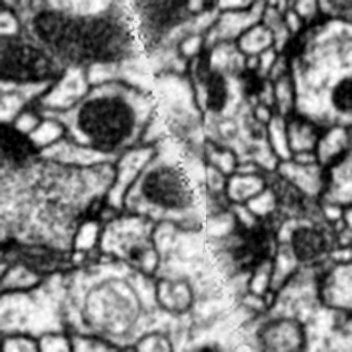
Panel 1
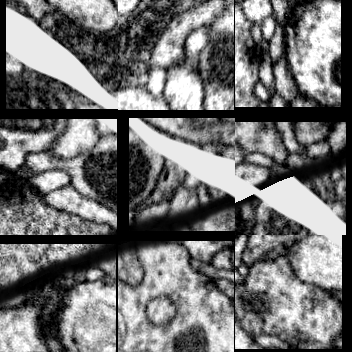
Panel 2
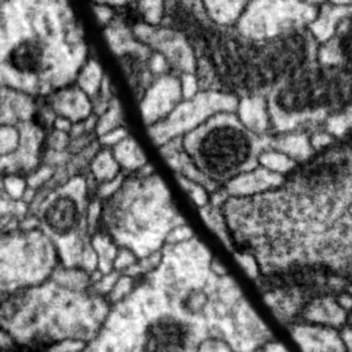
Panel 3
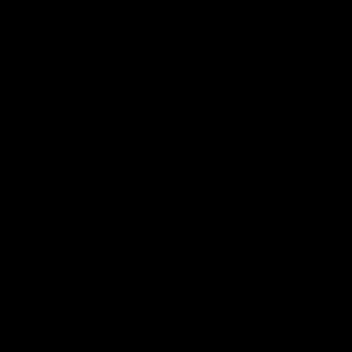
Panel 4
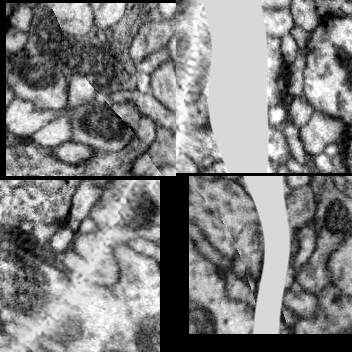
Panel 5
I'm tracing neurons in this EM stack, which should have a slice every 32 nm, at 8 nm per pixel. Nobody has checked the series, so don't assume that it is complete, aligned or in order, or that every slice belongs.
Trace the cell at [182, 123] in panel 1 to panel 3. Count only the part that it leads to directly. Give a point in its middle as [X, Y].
[163, 96]

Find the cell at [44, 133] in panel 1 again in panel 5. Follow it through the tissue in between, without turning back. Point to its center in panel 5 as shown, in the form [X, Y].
[56, 132]

